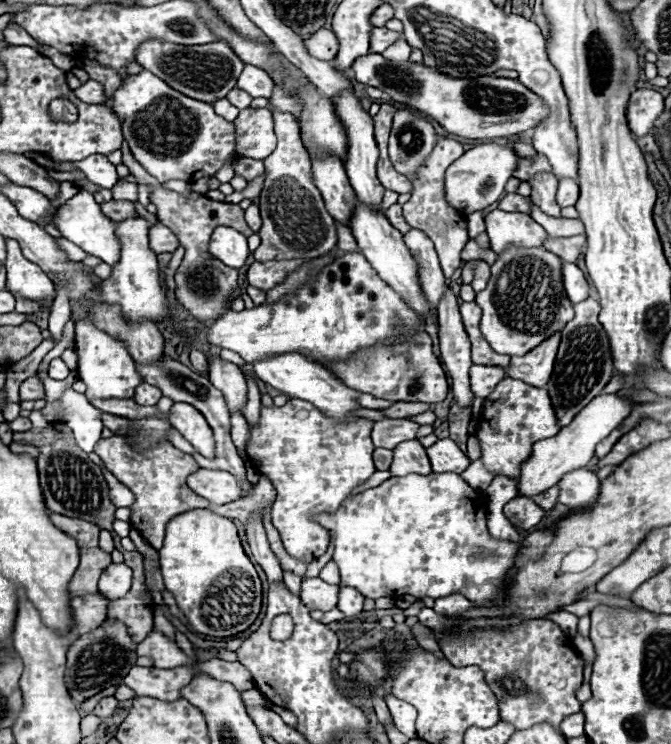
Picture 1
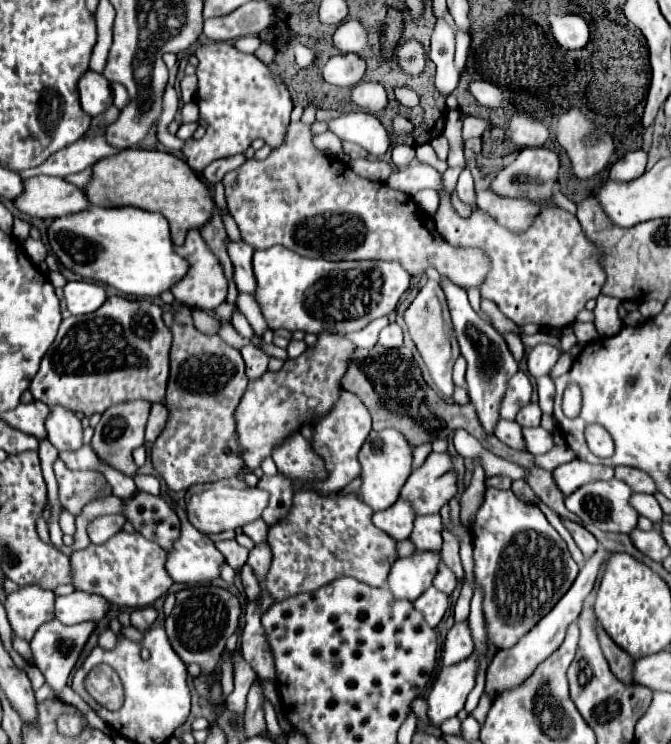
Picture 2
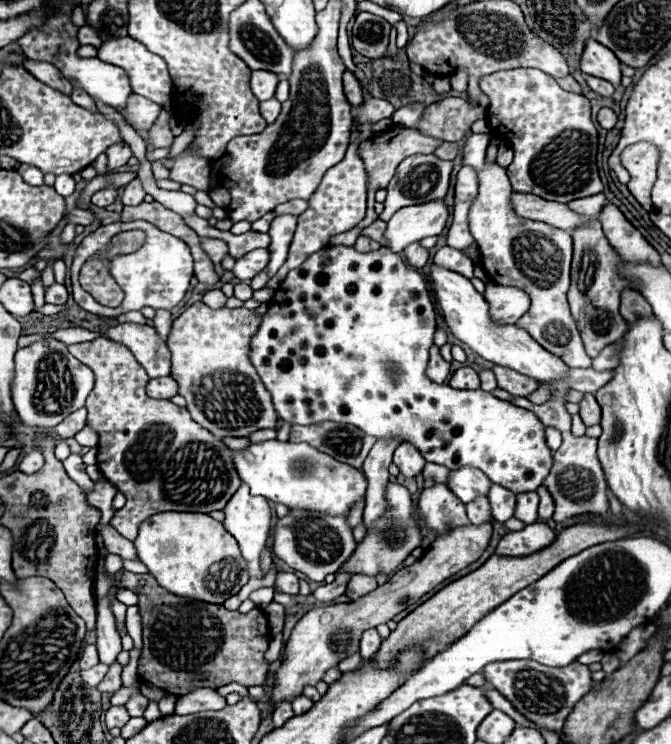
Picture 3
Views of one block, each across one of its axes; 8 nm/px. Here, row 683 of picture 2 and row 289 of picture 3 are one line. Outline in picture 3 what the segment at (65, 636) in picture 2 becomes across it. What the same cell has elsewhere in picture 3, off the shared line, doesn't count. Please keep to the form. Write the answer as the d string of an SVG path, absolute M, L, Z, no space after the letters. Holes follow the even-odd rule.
M52 284L46 288L46 302L48 304L66 304L68 292L64 284Z

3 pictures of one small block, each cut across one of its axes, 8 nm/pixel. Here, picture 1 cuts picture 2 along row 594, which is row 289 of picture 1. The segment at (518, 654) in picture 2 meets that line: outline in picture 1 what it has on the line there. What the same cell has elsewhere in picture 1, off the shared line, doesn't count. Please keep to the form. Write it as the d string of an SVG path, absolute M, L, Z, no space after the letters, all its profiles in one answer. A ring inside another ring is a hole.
M568 262L562 264L562 282L564 282L564 292L572 304L578 304L588 298L588 284L584 272L576 272L574 264Z

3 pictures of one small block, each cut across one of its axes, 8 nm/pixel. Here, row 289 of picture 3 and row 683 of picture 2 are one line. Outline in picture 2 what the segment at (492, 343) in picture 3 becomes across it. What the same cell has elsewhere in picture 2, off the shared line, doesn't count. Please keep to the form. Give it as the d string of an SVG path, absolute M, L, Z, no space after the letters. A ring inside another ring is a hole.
M474 654L468 660L464 660L464 664L440 670L426 696L428 704L426 716L430 728L440 728L442 722L456 716L464 708L464 702L470 690L474 688L474 674L476 674Z

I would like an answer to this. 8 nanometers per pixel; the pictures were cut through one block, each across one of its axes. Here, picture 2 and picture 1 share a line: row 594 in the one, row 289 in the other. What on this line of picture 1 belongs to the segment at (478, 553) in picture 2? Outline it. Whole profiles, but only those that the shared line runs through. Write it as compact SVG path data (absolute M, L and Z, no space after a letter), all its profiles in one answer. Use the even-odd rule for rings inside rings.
M510 246L506 252L498 254L488 286L476 294L476 304L482 308L480 332L494 352L524 356L574 318L572 304L564 294L560 266L562 260L544 248Z

